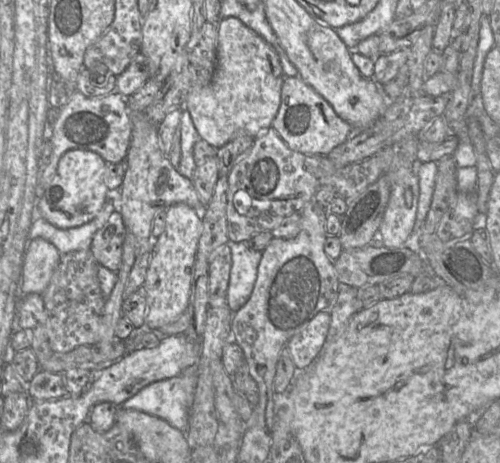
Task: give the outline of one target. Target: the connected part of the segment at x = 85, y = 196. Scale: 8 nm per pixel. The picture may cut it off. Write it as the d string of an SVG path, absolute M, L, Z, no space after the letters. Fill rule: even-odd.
M83 149L65 152L54 177L44 186L43 195L36 198L40 215L61 229L77 227L94 219L104 206L109 191L103 180L106 166L107 162L96 152Z

